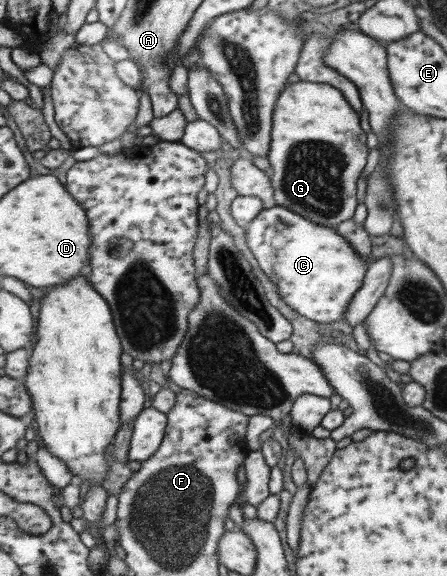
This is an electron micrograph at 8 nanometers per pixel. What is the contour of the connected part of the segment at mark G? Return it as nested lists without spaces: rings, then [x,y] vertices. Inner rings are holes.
[[[302,80],[289,83],[278,97],[280,99],[276,101],[272,113],[271,143],[267,155],[272,171],[274,200],[316,224],[336,227],[352,218],[359,204],[356,185],[368,157],[366,133],[360,129],[359,113],[346,103],[338,88],[328,83]],[[330,147],[336,151],[332,153]]]

